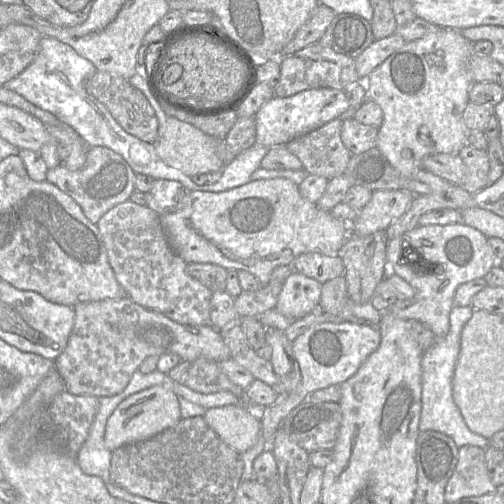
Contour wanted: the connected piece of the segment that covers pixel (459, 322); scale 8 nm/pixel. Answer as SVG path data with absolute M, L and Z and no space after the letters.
M454 305L450 312L450 330L444 337L437 337L436 342L423 353L422 357L422 394L419 431L429 430L441 432L451 437L459 449L465 445L472 445L486 450L489 447L487 438L472 432L458 406L452 397L452 380L456 362L460 351L461 332L474 312L471 306Z

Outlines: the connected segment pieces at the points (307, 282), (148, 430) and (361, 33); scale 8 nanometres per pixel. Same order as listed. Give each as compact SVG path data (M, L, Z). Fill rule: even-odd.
M297 271L286 278L275 310L290 320L300 319L319 309L322 284Z
M152 386L124 399L107 420L104 445L111 452L117 448L152 438L180 420L180 404L177 395L162 386Z
M338 14L318 42L355 59L374 41L369 21L356 14Z

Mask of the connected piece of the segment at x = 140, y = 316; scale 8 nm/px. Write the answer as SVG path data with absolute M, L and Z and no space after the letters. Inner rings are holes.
M128 297L104 299L94 302L79 303L73 307L74 325L63 352L54 360L65 390L79 396L114 396L122 392L133 373L149 356L175 353L181 360L193 362L207 358L220 362L230 359L230 350L225 344L220 331L212 325L187 325L173 321L166 315L147 309Z

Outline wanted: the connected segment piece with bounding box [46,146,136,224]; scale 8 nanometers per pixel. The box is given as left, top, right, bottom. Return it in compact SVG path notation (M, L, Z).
M92 146L87 149L86 162L81 169L71 171L61 163L47 170L46 180L75 200L87 219L96 224L112 207L129 200L135 190L135 175L120 154L104 146Z

